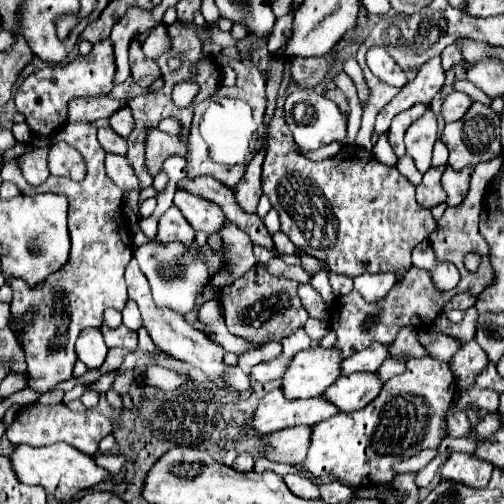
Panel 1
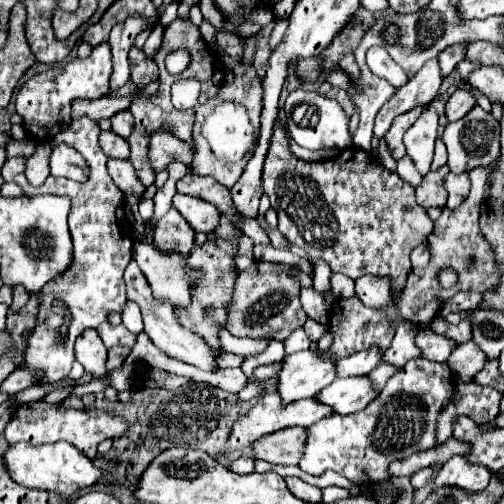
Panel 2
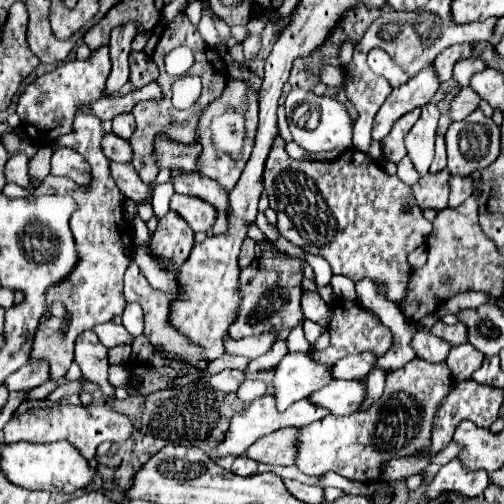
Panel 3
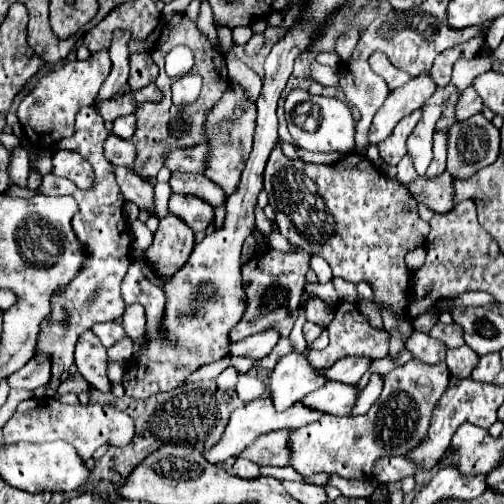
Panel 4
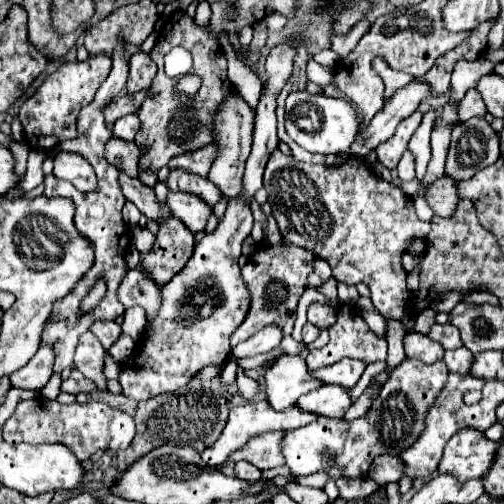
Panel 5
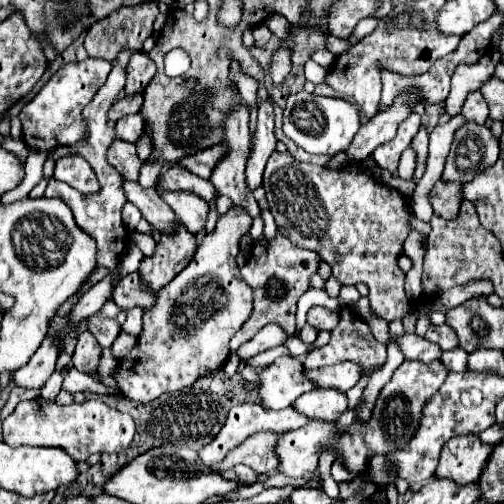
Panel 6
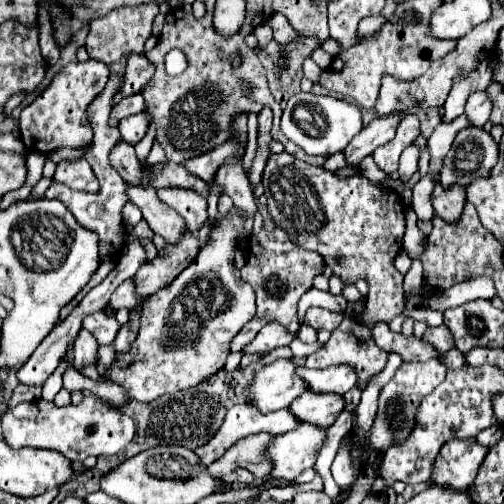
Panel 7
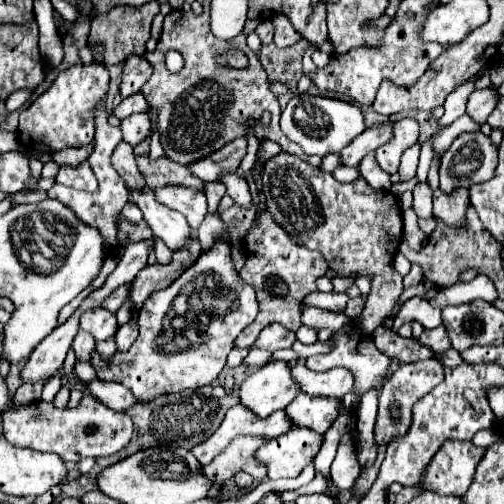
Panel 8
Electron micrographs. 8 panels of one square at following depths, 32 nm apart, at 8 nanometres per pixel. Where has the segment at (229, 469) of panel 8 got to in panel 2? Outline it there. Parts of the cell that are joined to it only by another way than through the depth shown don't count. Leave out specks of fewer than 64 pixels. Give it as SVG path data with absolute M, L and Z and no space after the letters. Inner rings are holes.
M284 428L262 436L252 444L254 458L270 464L296 464L300 462L300 448L304 448L302 428Z

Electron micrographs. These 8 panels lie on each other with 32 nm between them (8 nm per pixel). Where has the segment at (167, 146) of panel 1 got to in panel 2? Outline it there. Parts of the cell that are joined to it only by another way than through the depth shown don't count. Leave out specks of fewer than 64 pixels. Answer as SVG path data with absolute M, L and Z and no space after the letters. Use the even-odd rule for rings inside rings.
M154 132L148 156L156 172L164 170L170 162L182 162L186 168L190 168L194 158L194 146L190 142L176 140L168 132Z

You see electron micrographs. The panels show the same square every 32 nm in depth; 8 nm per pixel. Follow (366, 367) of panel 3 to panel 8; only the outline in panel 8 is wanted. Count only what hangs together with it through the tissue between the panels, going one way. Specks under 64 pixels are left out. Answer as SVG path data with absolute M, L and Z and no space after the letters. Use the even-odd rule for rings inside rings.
M296 362L290 372L300 392L308 396L340 400L352 388L352 374L344 372L344 368L338 368L332 372L314 372L314 370L308 370L304 362Z

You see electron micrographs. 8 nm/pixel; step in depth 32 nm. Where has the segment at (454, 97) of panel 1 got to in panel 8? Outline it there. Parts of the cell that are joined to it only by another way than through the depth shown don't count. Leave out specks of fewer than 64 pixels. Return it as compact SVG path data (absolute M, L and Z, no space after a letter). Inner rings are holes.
M484 88L484 90L474 90L470 94L470 100L468 100L468 116L480 124L486 122L486 118L490 116L490 112L496 108L500 96L496 96L496 92L492 88Z

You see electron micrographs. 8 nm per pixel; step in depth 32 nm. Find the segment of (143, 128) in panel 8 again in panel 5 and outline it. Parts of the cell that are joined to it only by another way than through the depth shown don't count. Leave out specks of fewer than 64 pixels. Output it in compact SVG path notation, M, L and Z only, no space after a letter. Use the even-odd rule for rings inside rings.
M136 114L122 116L114 124L114 136L116 138L122 138L122 140L128 140L128 142L134 140L134 136L138 134L138 130L140 130L140 120L138 120Z

